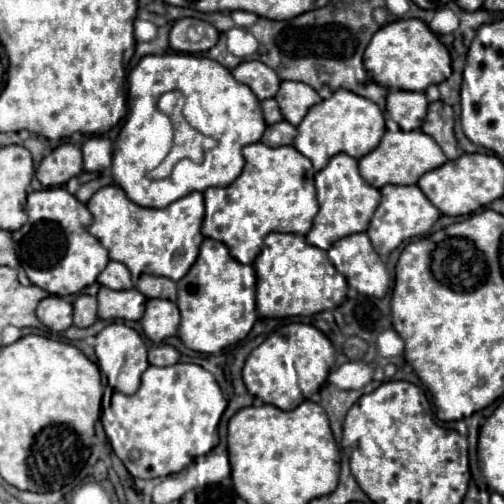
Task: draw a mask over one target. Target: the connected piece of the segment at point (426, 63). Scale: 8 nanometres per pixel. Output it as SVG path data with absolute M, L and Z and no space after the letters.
M399 19L395 23L389 23L385 27L381 27L371 43L365 49L365 69L367 73L373 77L373 81L381 87L387 89L395 89L395 91L425 91L429 85L433 83L441 83L451 75L451 57L449 51L445 49L445 45L437 39L437 35L419 19Z

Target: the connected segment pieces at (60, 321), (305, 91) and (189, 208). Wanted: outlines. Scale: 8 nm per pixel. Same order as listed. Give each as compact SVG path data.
M49 295L39 303L37 317L45 327L61 333L73 325L73 307L65 299L57 295Z
M283 81L279 87L279 93L275 95L275 101L279 103L279 109L291 125L299 125L301 119L307 115L307 111L321 103L323 99L317 95L313 87L307 83L297 83L297 81Z
M107 185L89 199L87 207L93 213L89 233L103 243L113 261L129 267L133 279L137 279L141 273L149 273L179 281L197 259L199 245L203 243L201 223L205 215L203 193L199 191L193 191L163 209L147 209L127 199L121 187Z

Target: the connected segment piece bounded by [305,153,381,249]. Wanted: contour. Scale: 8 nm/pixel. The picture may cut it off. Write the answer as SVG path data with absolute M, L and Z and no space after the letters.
M345 153L335 155L327 163L327 167L315 175L315 189L317 189L317 201L319 201L319 213L313 219L311 231L305 235L309 245L315 245L319 249L329 249L335 241L347 235L367 231L371 215L377 209L381 195L379 195L379 189L371 187L361 179L357 169L357 159Z

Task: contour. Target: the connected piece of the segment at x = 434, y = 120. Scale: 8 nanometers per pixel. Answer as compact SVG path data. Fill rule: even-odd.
M435 101L435 103L429 105L427 117L425 117L425 123L423 123L421 129L437 141L437 145L443 149L447 159L457 159L459 157L453 125L455 125L453 109L447 103Z

